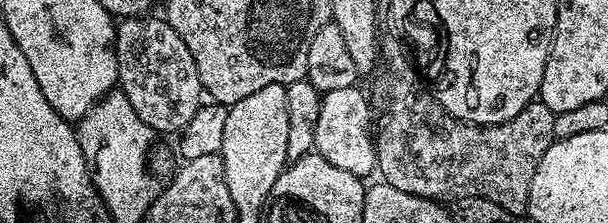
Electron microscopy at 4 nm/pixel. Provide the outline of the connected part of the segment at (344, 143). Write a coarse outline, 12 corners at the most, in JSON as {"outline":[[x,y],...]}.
{"outline":[[358,84],[323,94],[314,152],[367,179],[371,105]]}

